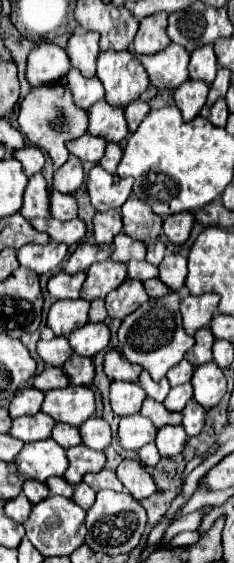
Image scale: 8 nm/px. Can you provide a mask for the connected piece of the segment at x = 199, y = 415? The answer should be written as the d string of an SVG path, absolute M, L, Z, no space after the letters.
M189 400L189 404L183 410L183 428L189 436L197 436L205 422L205 408L201 408L195 400Z

